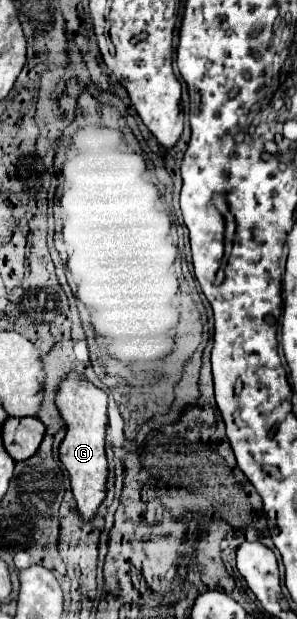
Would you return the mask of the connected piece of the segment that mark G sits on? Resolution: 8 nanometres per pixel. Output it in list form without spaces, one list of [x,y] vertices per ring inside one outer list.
[[[63,379],[57,393],[57,409],[67,423],[67,435],[59,447],[59,457],[69,471],[71,491],[75,495],[79,515],[83,521],[91,521],[107,495],[109,463],[105,455],[105,429],[107,429],[107,395],[85,379]]]

